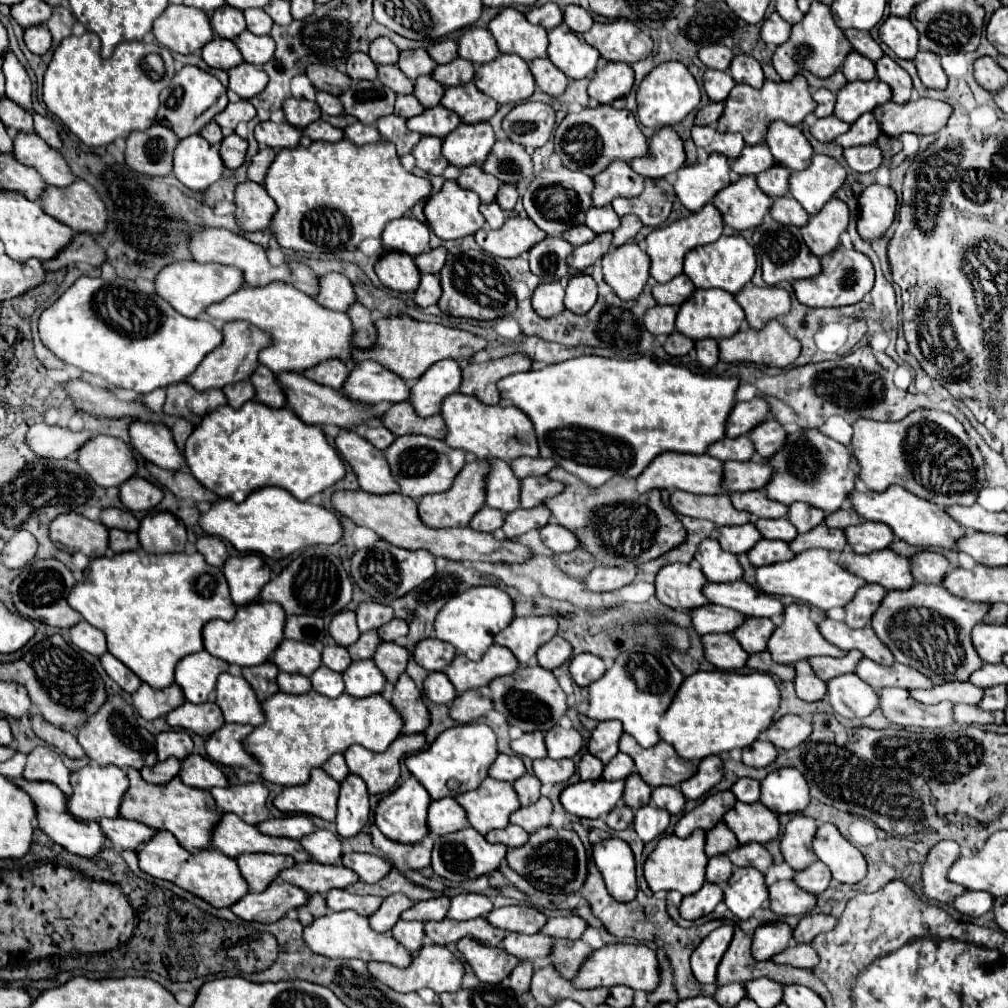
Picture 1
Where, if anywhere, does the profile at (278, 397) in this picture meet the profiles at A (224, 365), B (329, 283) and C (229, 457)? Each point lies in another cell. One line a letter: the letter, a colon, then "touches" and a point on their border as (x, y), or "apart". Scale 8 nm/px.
A: touches (252, 372)
B: apart
C: touches (268, 404)

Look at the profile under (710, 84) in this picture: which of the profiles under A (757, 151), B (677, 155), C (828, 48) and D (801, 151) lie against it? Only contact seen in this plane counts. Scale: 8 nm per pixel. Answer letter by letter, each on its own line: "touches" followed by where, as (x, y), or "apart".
A: apart
B: apart
C: apart
D: apart

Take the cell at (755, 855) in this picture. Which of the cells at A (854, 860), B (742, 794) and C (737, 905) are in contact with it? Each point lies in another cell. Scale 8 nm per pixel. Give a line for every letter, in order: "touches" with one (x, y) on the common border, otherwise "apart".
A: apart
B: apart
C: touches (750, 867)

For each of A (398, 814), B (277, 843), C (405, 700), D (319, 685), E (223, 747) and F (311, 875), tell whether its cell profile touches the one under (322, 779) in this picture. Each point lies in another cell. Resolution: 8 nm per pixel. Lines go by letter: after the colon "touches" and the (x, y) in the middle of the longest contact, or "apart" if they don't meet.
A: apart
B: apart
C: apart
D: apart
E: apart
F: apart

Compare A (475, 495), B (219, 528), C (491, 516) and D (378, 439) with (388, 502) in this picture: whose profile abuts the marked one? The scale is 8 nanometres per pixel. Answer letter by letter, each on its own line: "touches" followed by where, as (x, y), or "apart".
A: touches (432, 526)
B: touches (336, 512)
C: touches (478, 530)
D: apart

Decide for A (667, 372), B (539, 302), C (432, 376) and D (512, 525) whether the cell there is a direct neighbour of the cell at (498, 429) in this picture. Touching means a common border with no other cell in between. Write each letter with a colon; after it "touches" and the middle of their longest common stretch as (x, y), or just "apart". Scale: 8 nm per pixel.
A: touches (528, 419)
B: apart
C: touches (443, 399)
D: apart

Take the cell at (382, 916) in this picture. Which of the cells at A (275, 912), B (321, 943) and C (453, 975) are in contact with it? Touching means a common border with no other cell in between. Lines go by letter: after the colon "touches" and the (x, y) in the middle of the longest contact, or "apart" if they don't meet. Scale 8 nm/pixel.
A: apart
B: touches (375, 930)
C: apart

